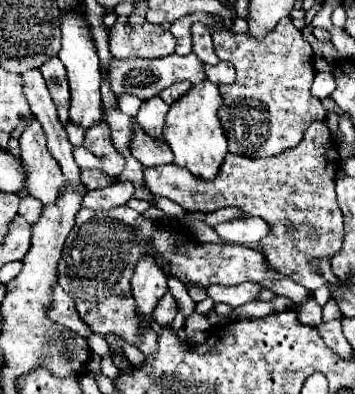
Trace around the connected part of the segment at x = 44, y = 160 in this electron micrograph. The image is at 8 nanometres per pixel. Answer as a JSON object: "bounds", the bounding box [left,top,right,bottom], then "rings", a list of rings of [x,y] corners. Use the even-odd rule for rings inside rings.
{"bounds":[20,120,66,206],"rings":[[[38,120],[24,130],[20,136],[20,150],[22,150],[22,164],[26,164],[26,190],[32,198],[40,200],[44,206],[56,202],[62,186],[66,180],[62,178],[62,170],[50,152],[46,150],[46,136],[42,134],[42,126]]]}

